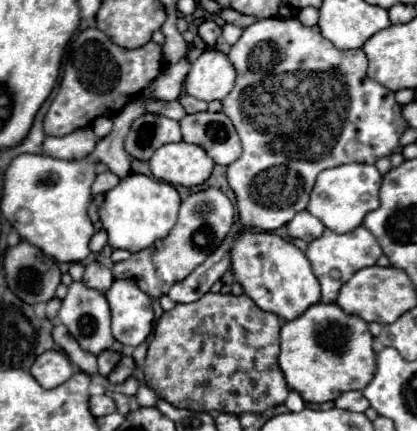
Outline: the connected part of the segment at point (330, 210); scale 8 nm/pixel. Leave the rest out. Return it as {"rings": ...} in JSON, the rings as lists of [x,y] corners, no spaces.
{"rings":[[[342,164],[328,168],[318,174],[316,186],[310,194],[310,204],[308,212],[322,220],[322,224],[336,234],[346,234],[358,228],[364,220],[364,216],[380,206],[378,192],[380,192],[380,172],[376,166],[370,164]]]}

